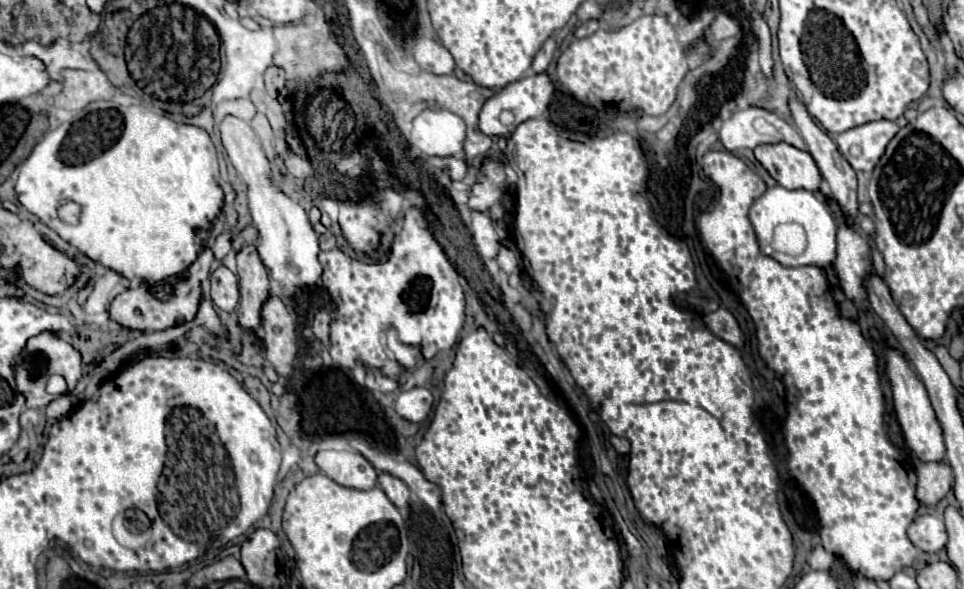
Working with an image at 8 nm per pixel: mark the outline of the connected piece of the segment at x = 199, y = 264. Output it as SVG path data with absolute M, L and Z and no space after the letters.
M204 249L198 259L194 261L194 265L188 269L188 277L186 279L174 279L172 285L174 285L174 293L168 301L160 301L156 299L150 291L148 291L148 285L140 285L138 289L128 289L120 295L114 297L112 305L110 305L110 315L114 321L118 321L120 325L128 327L128 329L150 329L150 331L160 331L160 329L168 329L168 327L174 327L178 323L184 323L188 319L194 319L196 317L196 311L200 307L200 301L202 301L202 283L208 279L210 275L210 267L214 263L214 253L212 249Z

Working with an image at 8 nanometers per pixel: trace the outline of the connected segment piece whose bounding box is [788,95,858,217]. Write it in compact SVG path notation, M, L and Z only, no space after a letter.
M792 95L792 97L788 97L788 107L790 107L790 115L792 115L792 119L794 119L794 125L798 127L802 139L804 139L806 145L808 145L808 153L810 153L812 159L816 161L816 165L818 165L818 169L820 169L824 181L828 183L828 187L830 187L830 191L832 191L832 197L842 205L842 209L844 209L850 217L856 217L856 215L858 215L856 171L850 169L850 163L842 157L842 153L838 151L836 141L834 141L830 135L826 135L826 131L824 131L822 127L818 127L818 125L814 123L814 119L810 117L810 113L806 111L806 105L804 105L802 101L798 101L798 99Z

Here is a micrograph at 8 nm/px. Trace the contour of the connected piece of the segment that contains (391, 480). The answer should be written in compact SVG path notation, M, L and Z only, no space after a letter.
M378 473L378 485L384 489L384 493L388 495L388 499L396 505L396 507L406 507L408 505L408 499L410 499L410 489L408 489L408 485L402 481L402 479L398 479L398 477L394 477L394 475L390 475L390 473Z

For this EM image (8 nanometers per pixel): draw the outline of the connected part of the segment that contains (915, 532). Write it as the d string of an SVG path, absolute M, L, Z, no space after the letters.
M918 515L912 525L908 527L908 539L922 551L934 555L938 553L946 541L948 541L948 533L944 527L944 521L936 515Z

